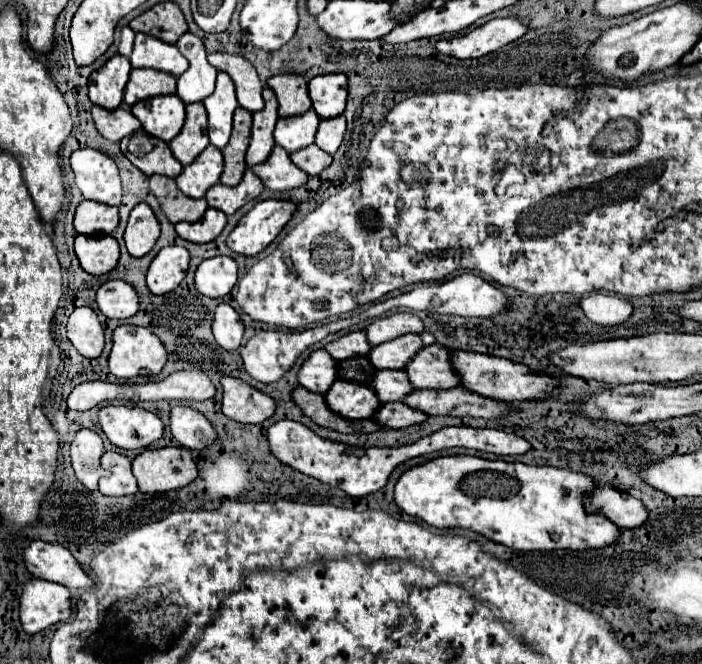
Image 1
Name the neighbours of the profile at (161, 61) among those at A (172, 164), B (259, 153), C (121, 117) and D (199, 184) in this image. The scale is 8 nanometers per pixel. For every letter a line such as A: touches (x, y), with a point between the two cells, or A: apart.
A: apart
B: apart
C: apart
D: apart

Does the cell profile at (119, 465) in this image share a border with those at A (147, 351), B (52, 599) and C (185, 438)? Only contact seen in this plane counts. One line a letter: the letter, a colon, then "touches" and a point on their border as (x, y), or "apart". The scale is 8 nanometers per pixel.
A: apart
B: apart
C: apart

